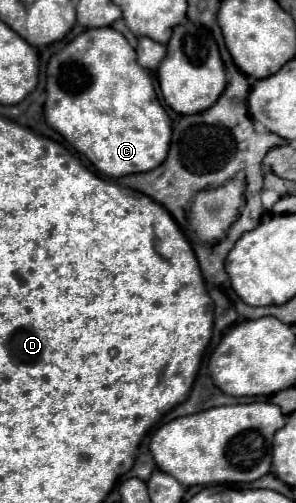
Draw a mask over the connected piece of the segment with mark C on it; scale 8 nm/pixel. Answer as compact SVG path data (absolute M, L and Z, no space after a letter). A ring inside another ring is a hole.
M93 28L73 38L63 50L49 58L45 90L47 124L59 132L77 152L87 156L99 172L113 178L149 172L167 158L171 142L171 120L155 94L147 70L137 64L137 54L125 36L121 36L121 32L113 28Z

